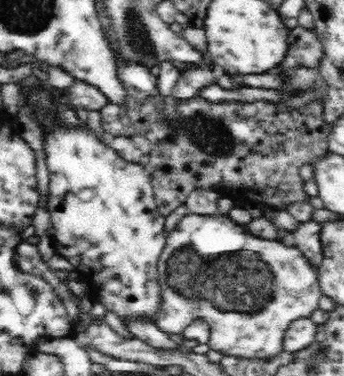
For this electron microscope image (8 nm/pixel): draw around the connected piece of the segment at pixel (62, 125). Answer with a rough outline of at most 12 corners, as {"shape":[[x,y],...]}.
{"shape":[[17,82],[43,130],[53,252],[149,319],[165,217],[144,166]]}

